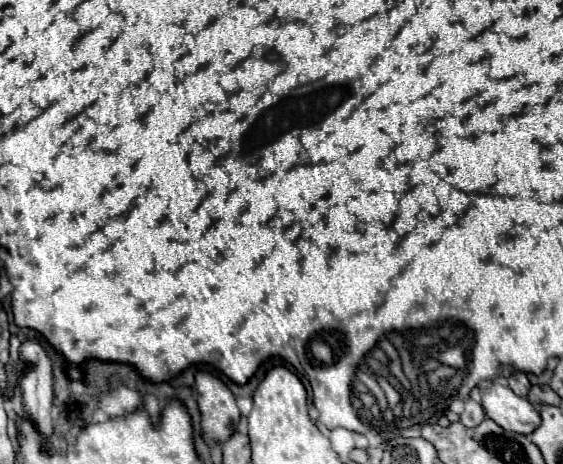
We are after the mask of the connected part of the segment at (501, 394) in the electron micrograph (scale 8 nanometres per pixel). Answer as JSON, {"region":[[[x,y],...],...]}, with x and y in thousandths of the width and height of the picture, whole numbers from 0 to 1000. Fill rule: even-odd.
{"region":[[[860,823],[849,828],[849,841],[863,897],[874,901],[885,918],[934,940],[956,922],[956,884],[934,858],[917,853],[902,832],[892,832],[885,823]]]}

